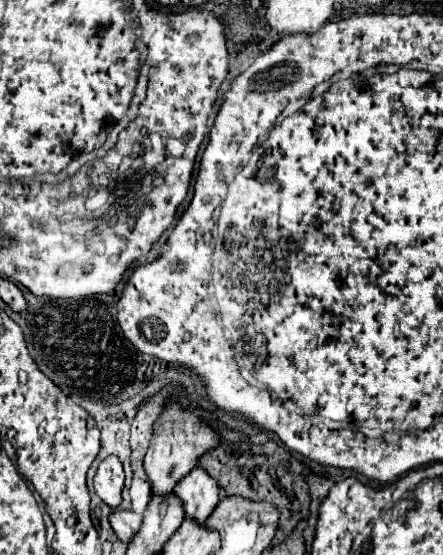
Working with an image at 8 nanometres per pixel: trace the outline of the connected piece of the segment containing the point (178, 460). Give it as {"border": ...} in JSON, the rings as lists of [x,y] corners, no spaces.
{"border":[[[171,398],[153,424],[151,446],[145,454],[145,472],[151,482],[153,494],[173,492],[175,484],[197,466],[199,458],[211,448],[217,448],[219,444],[221,436],[205,420],[201,420],[197,414],[189,410],[183,410],[179,400]]]}

